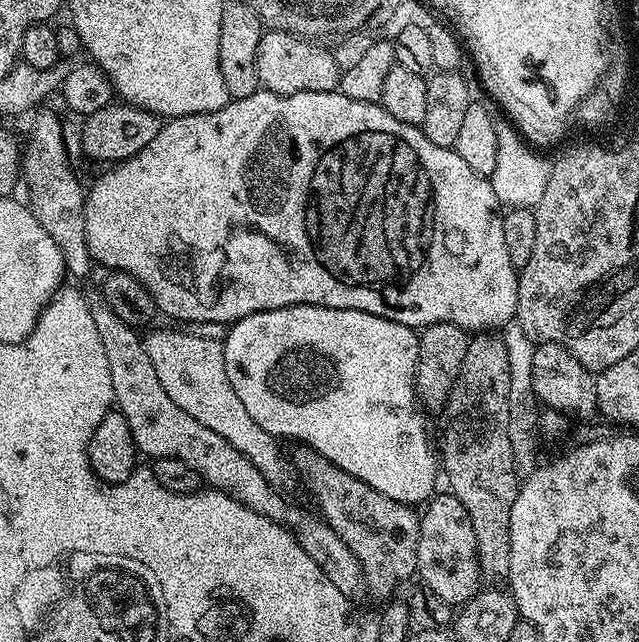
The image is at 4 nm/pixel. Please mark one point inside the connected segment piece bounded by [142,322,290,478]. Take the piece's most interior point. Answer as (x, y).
(190, 366)

